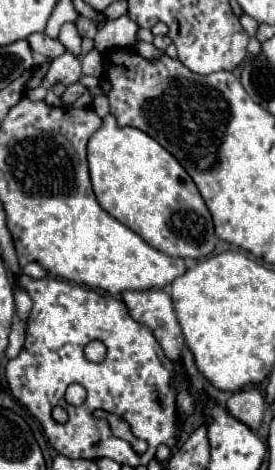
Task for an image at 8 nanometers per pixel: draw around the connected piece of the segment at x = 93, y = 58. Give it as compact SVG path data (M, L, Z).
M92 48L84 58L82 58L82 72L88 76L102 76L102 52Z

